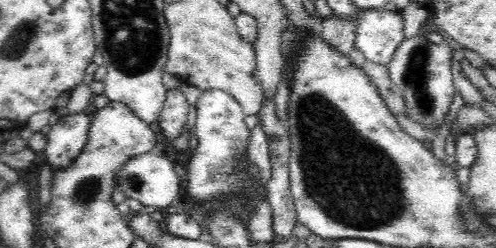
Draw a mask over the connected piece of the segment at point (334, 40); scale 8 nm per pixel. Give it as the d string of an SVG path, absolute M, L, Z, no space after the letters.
M339 16L323 19L322 31L319 34L323 42L338 52L349 53L356 43L355 18L350 16L342 20Z

